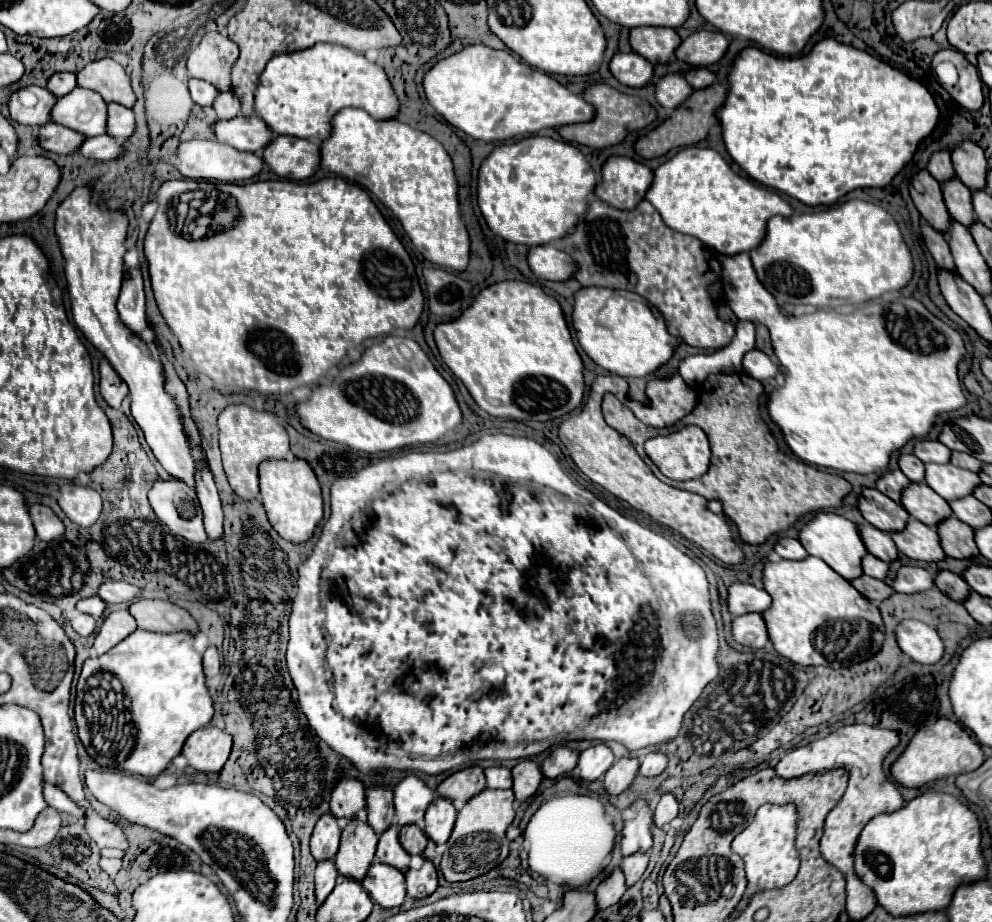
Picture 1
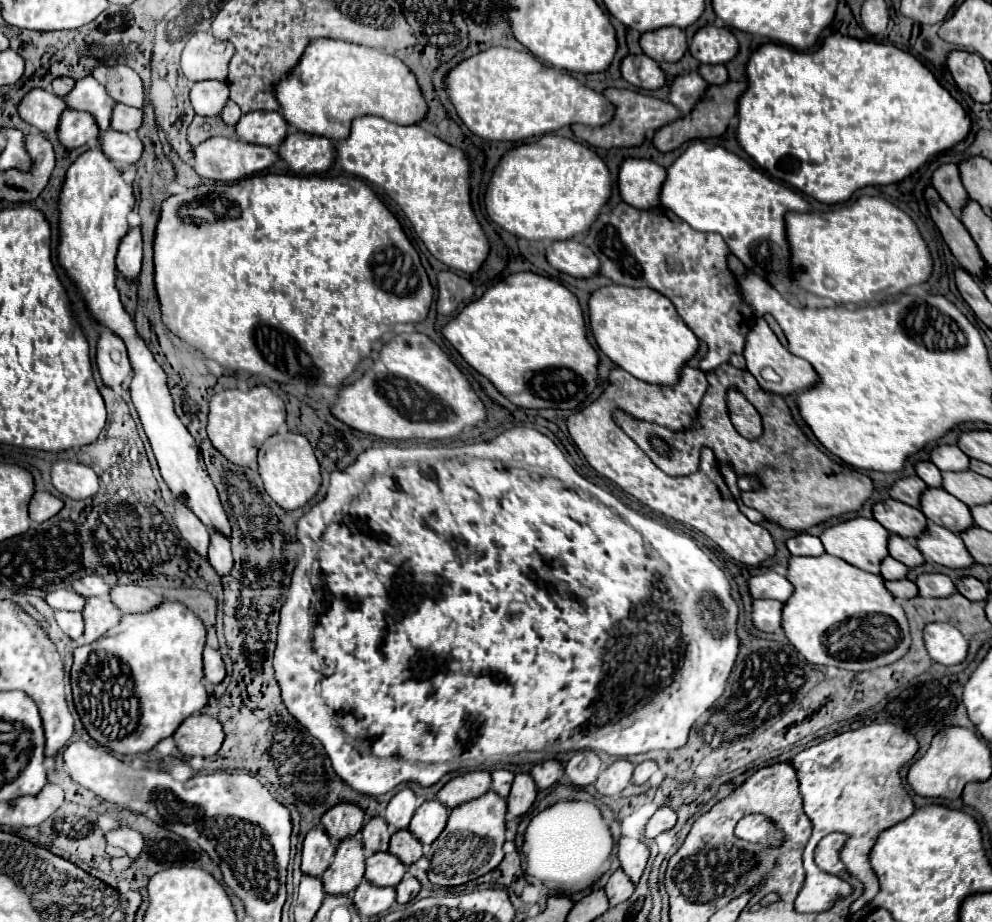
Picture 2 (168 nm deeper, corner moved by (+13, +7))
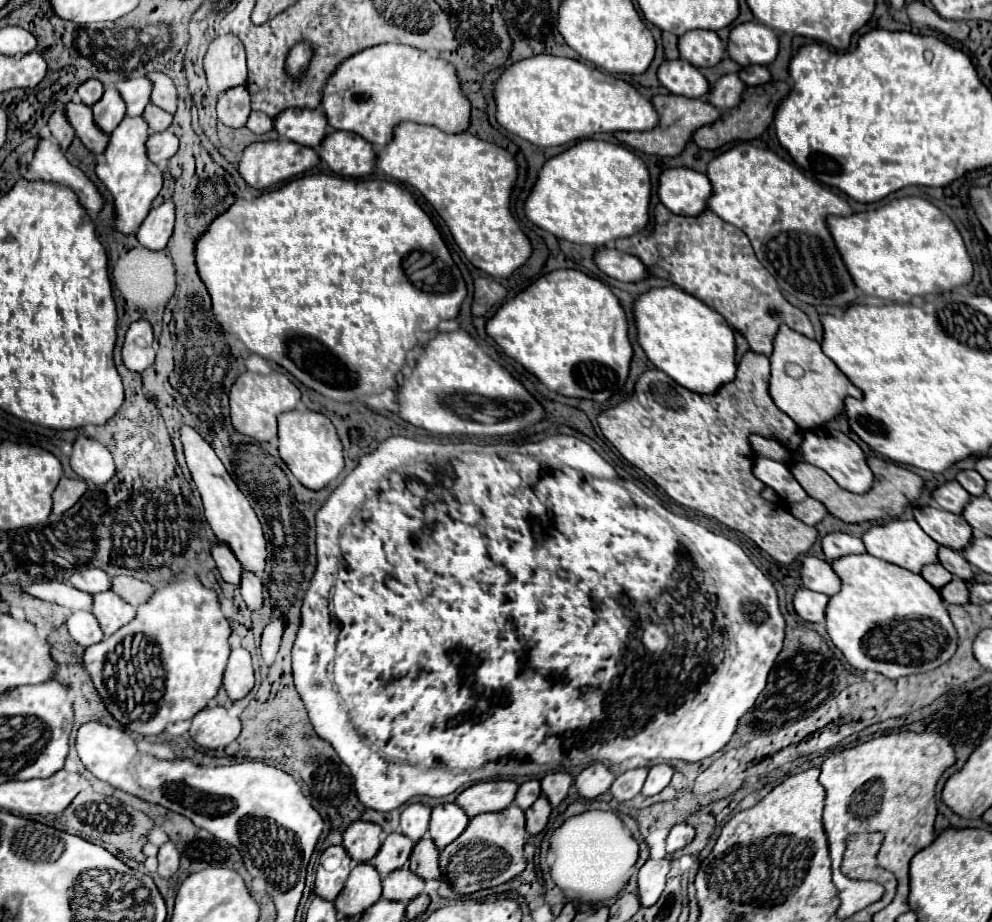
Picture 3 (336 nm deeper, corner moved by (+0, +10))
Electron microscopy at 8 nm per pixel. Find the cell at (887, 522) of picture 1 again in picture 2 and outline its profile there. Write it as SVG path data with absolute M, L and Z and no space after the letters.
M894 499L878 501L872 505L872 515L878 519L878 523L888 529L894 535L914 539L918 537L926 527L926 517L920 509L910 507L906 503L898 503Z

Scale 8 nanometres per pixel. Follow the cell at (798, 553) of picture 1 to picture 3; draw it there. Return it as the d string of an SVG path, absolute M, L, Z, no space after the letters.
M833 532L821 538L823 542L823 552L827 556L827 560L837 560L841 556L847 554L863 554L867 552L867 548L863 546L863 540L845 532Z

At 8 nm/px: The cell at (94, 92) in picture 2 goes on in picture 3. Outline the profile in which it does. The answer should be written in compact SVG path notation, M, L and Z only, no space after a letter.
M147 76L117 82L115 88L127 104L127 116L141 116L145 106L151 102L151 80Z

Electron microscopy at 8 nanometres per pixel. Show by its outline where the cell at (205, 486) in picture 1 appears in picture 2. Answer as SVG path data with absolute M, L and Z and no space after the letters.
M208 527L210 533L210 549L208 549L208 561L218 571L218 575L228 575L232 569L232 553L230 553L230 541L222 537L222 533Z

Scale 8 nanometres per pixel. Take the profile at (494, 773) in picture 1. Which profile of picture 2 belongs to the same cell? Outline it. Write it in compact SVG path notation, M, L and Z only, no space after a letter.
M494 769L490 775L492 775L492 789L494 789L500 797L508 797L514 775L512 775L510 771L506 771L506 769Z

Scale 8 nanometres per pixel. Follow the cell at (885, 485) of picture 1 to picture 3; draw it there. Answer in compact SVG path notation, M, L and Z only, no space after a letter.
M947 482L933 492L933 498L937 500L937 504L943 510L949 510L953 514L963 514L967 502L973 496L967 490L963 490L963 486L959 486L959 482Z

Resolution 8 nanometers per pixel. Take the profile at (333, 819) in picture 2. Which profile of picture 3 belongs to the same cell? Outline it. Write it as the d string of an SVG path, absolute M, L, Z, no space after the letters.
M353 822L343 834L343 846L353 862L371 862L381 848L381 826L373 822Z

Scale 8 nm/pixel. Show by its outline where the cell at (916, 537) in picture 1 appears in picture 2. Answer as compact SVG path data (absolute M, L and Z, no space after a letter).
M930 523L930 529L926 529L922 537L912 539L912 543L926 559L944 567L960 569L960 567L968 567L974 563L974 559L964 549L960 537L934 523Z

